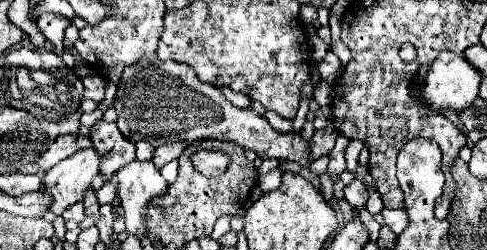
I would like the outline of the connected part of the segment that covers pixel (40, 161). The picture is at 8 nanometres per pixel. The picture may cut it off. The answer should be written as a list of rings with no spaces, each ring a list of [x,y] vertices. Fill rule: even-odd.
[[[59,135],[55,139],[55,143],[51,143],[51,147],[47,151],[43,151],[43,155],[37,155],[37,159],[33,163],[45,173],[53,165],[57,165],[61,159],[65,159],[85,147],[91,147],[91,139],[85,135]]]

